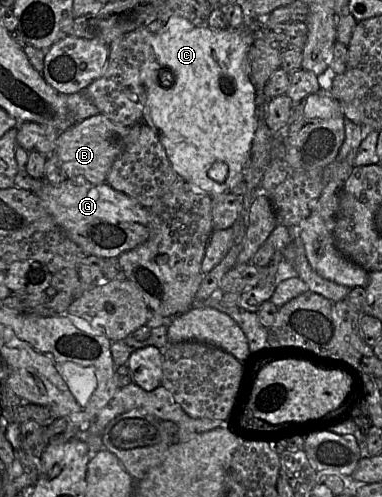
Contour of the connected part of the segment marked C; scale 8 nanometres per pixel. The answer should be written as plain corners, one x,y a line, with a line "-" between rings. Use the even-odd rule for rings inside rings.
173,16
155,32
152,57
141,68
141,80
146,90
143,122
157,133
178,176
197,185
210,196
231,192
242,181
243,169
258,127
257,105
260,105
260,97
248,76
248,52
256,39
253,28
258,29
255,20
257,18
239,28
216,31
-
164,72
169,74
170,80
162,79
-
219,165
226,165
228,169
224,182
209,176
209,172

